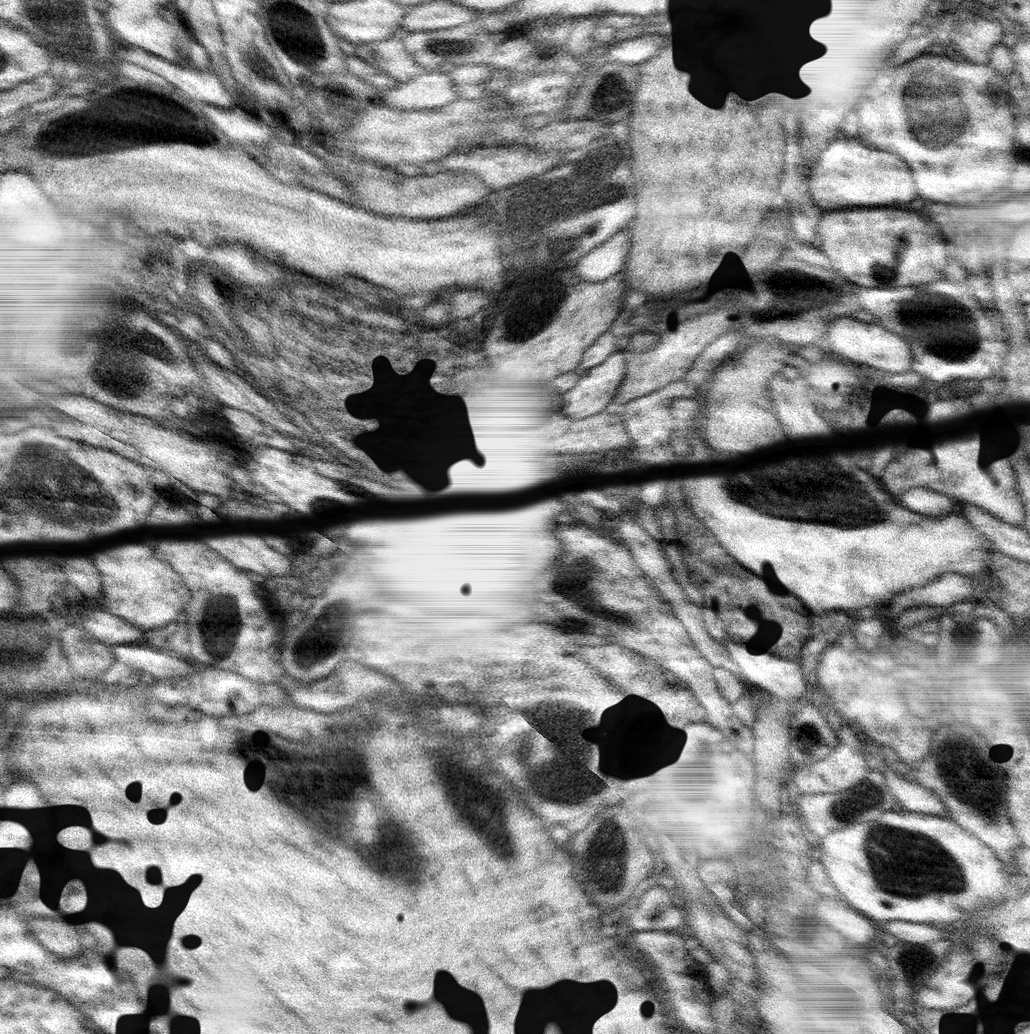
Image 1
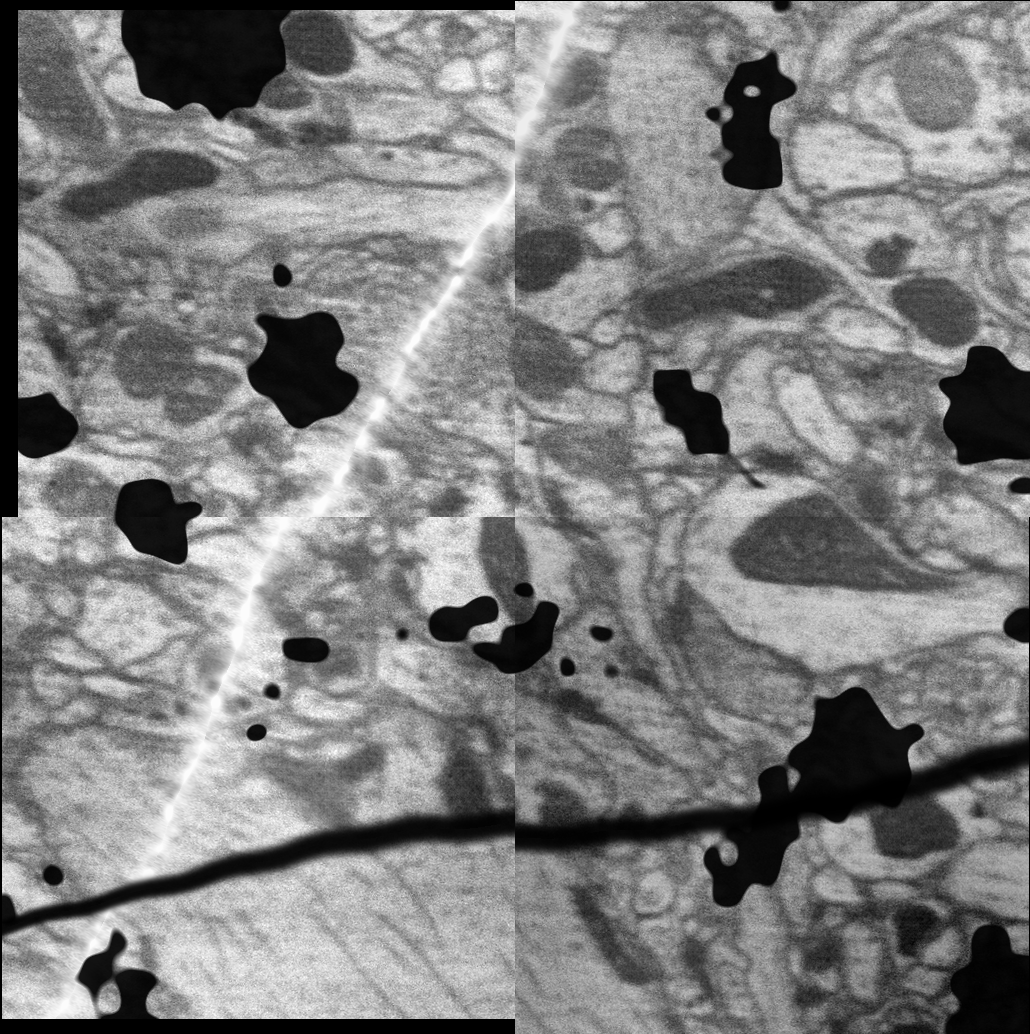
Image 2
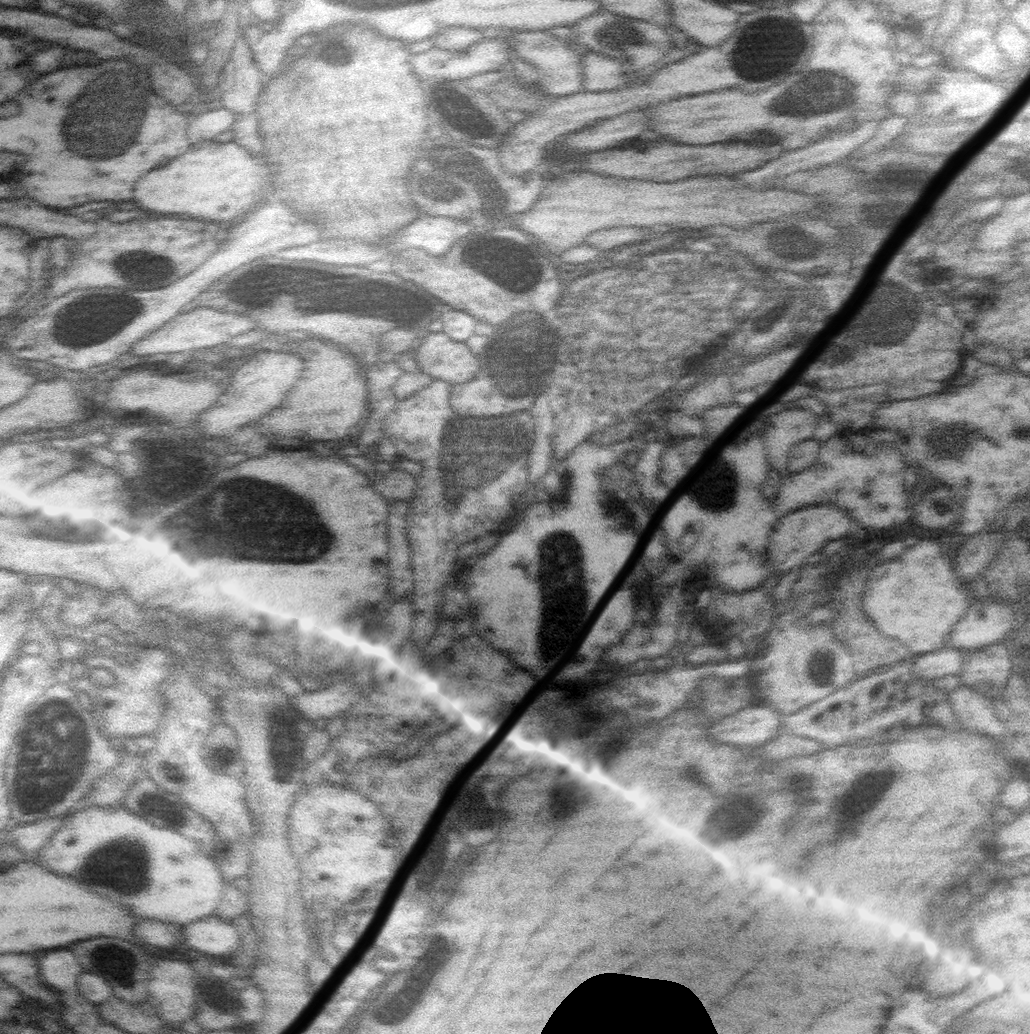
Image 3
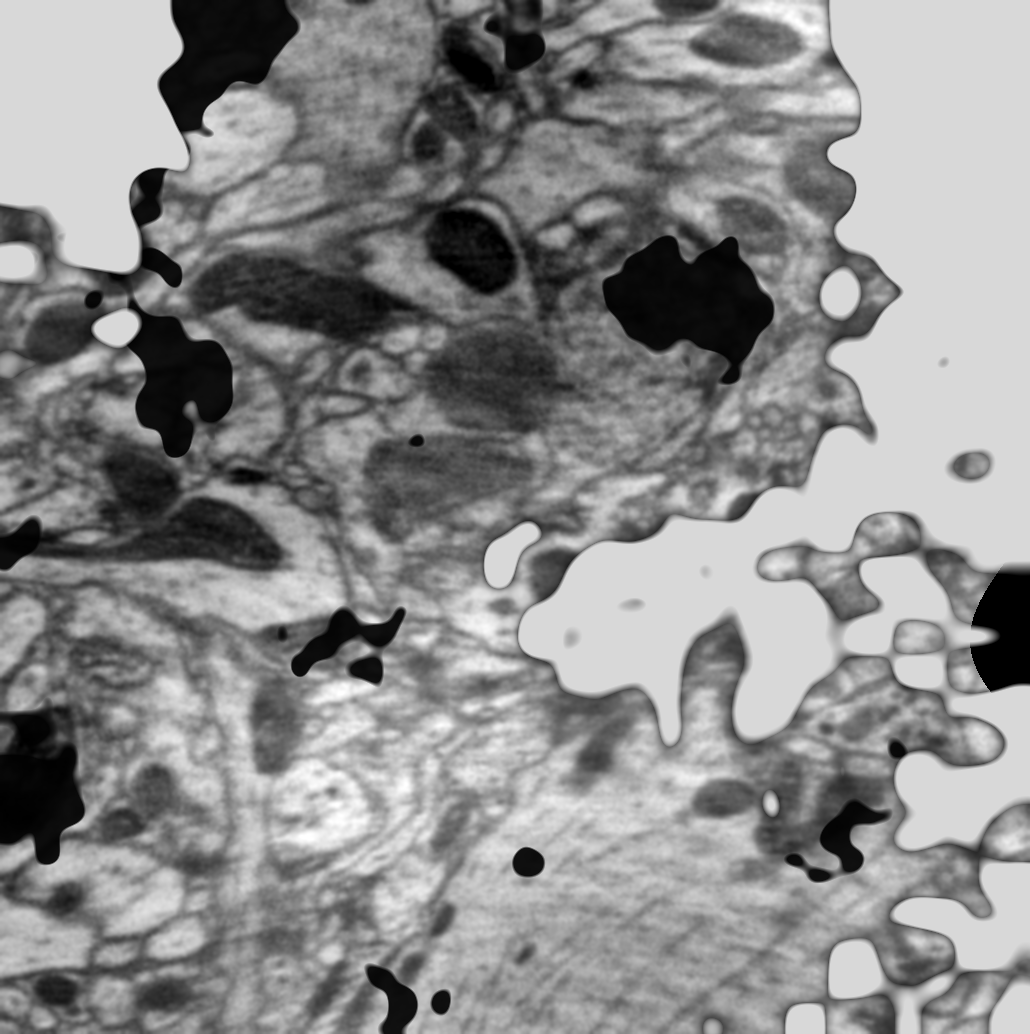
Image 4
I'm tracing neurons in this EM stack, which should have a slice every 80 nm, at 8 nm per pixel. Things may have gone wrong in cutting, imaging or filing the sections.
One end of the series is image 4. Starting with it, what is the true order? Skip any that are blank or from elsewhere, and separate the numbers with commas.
4, 3, 2, 1

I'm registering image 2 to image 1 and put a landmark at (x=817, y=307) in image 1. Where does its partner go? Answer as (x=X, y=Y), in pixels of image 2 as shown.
(x=822, y=297)

